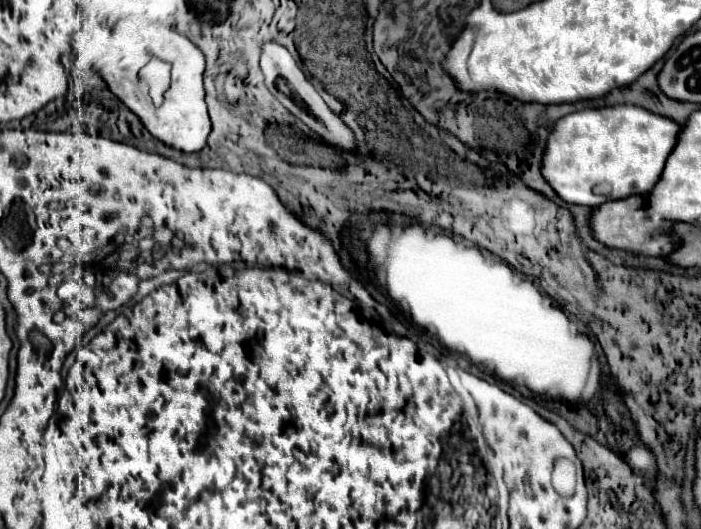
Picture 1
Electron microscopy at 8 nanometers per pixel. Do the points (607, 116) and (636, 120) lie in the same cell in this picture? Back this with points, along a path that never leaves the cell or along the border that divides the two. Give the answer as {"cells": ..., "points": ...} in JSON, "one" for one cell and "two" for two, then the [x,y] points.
{"cells":"one","points":[[621,110]]}

